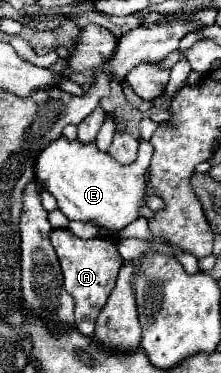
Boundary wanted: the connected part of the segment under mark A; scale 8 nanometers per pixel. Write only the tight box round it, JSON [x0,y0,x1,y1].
[50,228,124,336]

